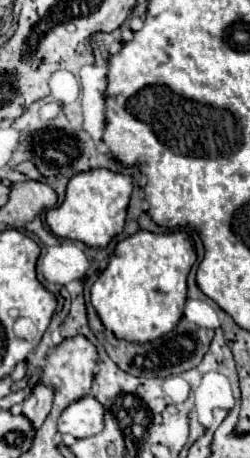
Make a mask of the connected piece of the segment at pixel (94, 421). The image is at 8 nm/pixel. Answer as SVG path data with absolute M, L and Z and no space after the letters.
M93 396L79 398L63 410L57 428L61 434L71 434L73 438L95 436L103 430L103 406Z

